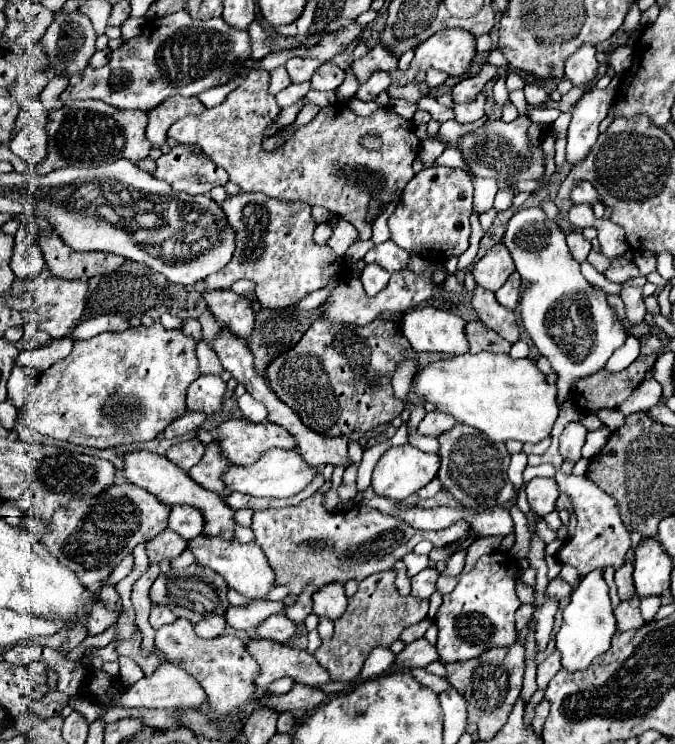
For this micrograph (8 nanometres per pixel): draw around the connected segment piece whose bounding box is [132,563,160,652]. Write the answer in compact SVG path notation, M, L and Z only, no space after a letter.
M150 563L144 576L142 576L142 580L136 580L132 586L132 604L136 610L136 628L144 636L144 640L142 640L144 652L150 652L154 648L154 628L148 622L148 614L152 608L152 602L148 598L148 590L150 590L150 586L158 574L160 574L158 564Z

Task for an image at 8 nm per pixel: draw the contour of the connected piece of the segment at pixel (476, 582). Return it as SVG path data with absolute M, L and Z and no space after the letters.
M494 552L482 556L470 572L462 574L456 588L444 596L444 602L434 620L438 626L436 650L442 664L466 662L478 658L484 654L484 650L508 648L518 640L514 612L518 610L520 600L514 590L514 574L514 558L510 558L510 554Z

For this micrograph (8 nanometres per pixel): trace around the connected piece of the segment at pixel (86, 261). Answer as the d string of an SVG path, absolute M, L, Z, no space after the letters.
M40 236L38 238L42 256L46 260L48 270L56 278L92 278L100 274L110 274L124 258L108 252L76 252L72 250L60 236Z

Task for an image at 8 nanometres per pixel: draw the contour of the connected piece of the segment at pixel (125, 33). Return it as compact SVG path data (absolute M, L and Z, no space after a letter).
M128 18L122 26L122 40L126 42L128 38L136 38L136 34L140 34L142 24L144 24L144 18Z

